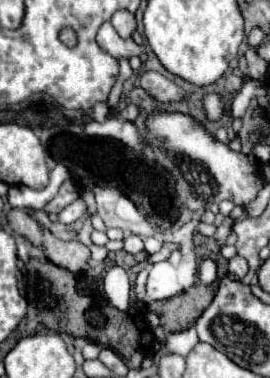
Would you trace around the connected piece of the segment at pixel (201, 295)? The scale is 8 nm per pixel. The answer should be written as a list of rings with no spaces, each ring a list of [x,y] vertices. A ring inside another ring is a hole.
[[[197,283],[195,289],[183,291],[177,297],[149,303],[147,309],[159,315],[161,327],[165,331],[175,333],[175,331],[185,331],[193,327],[197,317],[201,317],[201,313],[207,309],[213,297],[215,297],[215,289],[211,285],[207,287],[207,285]]]

